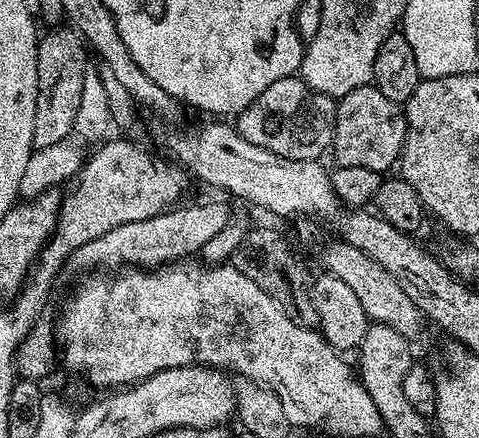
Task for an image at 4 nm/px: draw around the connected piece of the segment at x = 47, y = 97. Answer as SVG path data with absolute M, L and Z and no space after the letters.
M64 28L49 29L52 30L49 34L41 33L36 44L40 103L36 105L32 145L37 150L50 148L50 144L58 144L73 133L81 103L83 77L90 66L90 50L80 33L74 28L60 29Z

